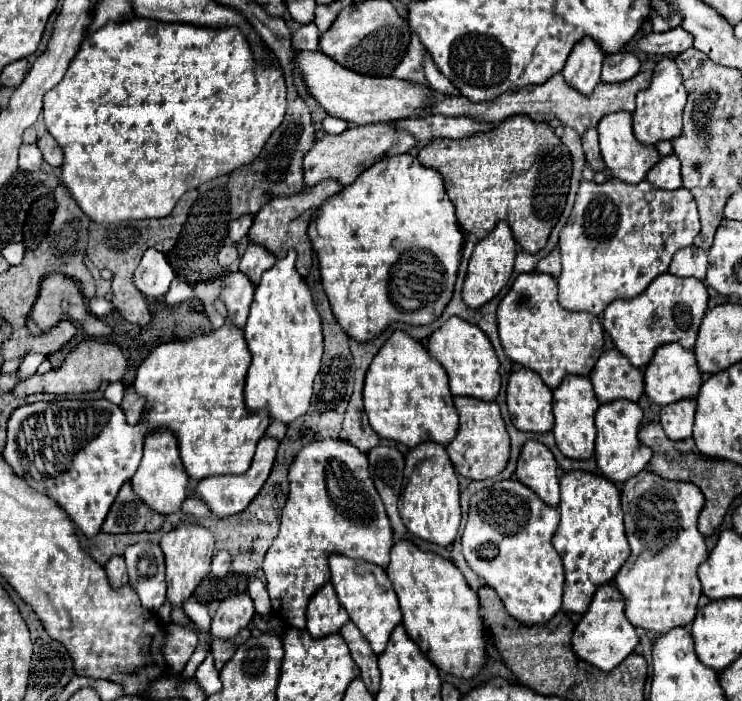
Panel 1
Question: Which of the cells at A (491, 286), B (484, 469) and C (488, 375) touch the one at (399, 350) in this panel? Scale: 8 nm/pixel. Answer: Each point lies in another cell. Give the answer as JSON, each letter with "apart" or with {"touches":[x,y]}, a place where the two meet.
{"A":"apart","B":{"touches":[458,420]},"C":{"touches":[442,367]}}

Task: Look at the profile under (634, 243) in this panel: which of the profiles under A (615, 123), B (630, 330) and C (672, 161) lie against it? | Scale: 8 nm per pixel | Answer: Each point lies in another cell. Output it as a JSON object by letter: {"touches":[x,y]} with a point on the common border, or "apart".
{"A":{"touches":[628,182]},"B":{"touches":[635,295]},"C":{"touches":[659,187]}}

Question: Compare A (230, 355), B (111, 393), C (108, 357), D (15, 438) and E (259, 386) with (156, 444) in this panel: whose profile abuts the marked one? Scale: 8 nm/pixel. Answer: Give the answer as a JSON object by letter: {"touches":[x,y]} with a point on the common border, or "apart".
{"A":{"touches":[177,448]},"B":"apart","C":"apart","D":{"touches":[140,460]},"E":"apart"}

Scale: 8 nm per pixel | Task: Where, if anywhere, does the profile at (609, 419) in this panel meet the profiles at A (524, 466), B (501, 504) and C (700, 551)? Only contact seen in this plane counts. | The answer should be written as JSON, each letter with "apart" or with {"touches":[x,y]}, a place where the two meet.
{"A":"apart","B":"apart","C":{"touches":[632,476]}}

